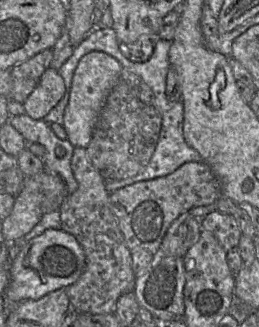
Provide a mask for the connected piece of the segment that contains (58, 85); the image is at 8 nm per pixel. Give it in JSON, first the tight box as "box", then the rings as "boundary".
{"box":[23,67,65,120],"boundary":[[[49,67],[23,103],[26,114],[35,120],[43,119],[59,103],[65,91],[63,78]]]}

